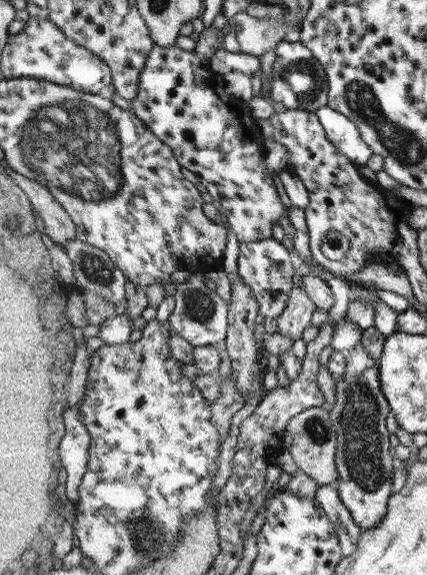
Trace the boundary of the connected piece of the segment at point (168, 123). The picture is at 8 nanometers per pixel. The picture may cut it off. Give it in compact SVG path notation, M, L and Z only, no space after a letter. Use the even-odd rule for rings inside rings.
M177 44L167 47L154 45L145 69L141 71L138 95L131 100L132 111L136 111L135 114L139 116L145 126L150 128L160 140L163 140L163 143L174 148L175 155L182 162L183 167L189 169L191 173L195 173L205 192L221 203L227 223L235 232L240 245L271 238L271 228L283 215L286 215L295 227L293 247L301 260L303 259L301 264L309 269L309 274L327 278L326 269L317 261L313 261L315 258L313 258L314 253L311 252L310 232L306 224L304 209L296 205L292 205L289 209L285 208L275 185L273 185L273 178L269 177L268 169L262 162L263 143L261 143L261 137L257 133L253 133L255 123L251 121L249 106L246 101L241 99L233 101L231 94L219 95L217 87L221 89L221 82L221 79L217 79L217 73L211 73L208 64L202 62L191 51L183 51L183 48Z

